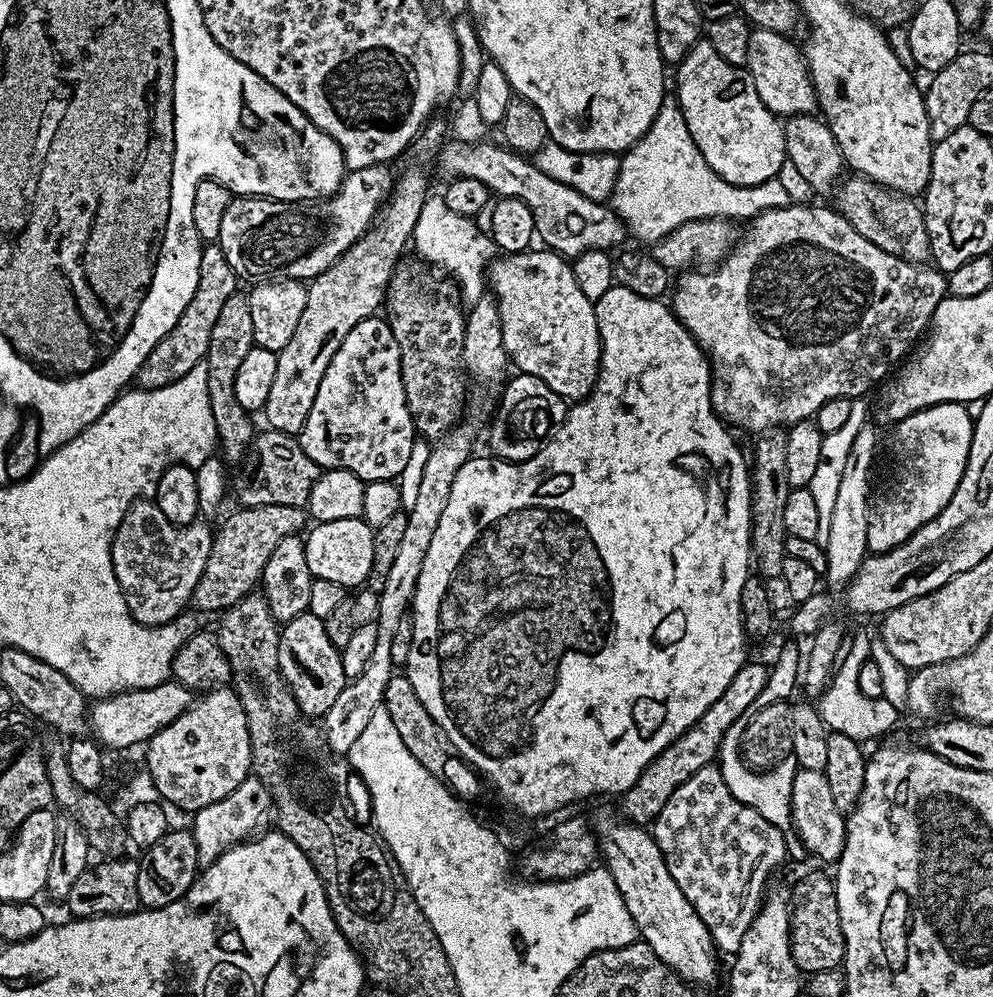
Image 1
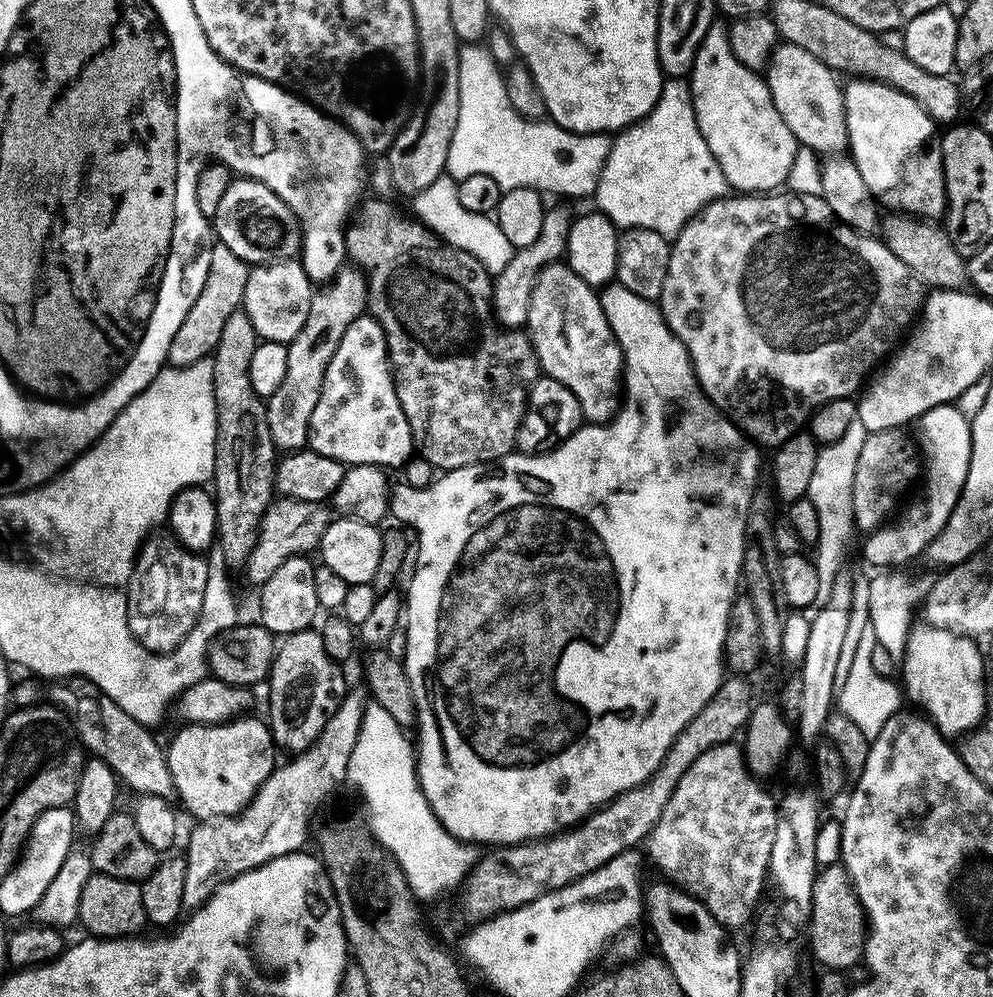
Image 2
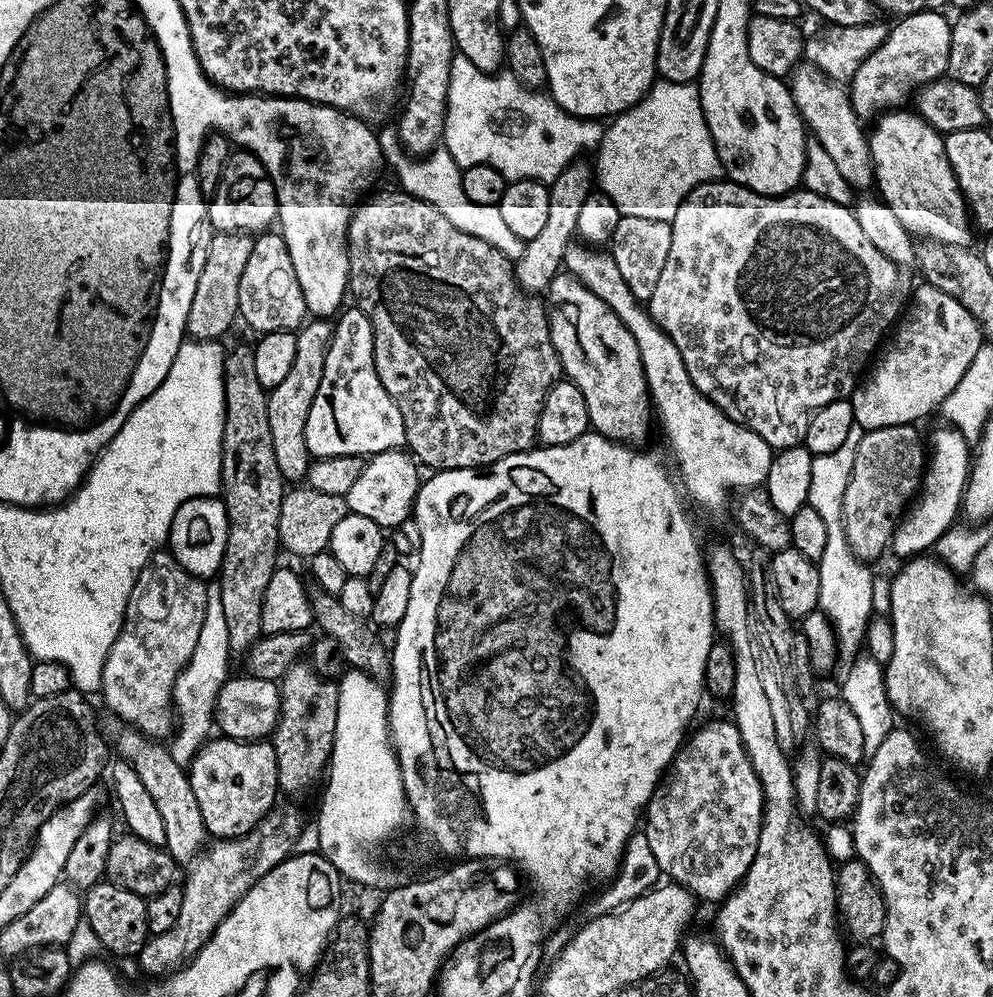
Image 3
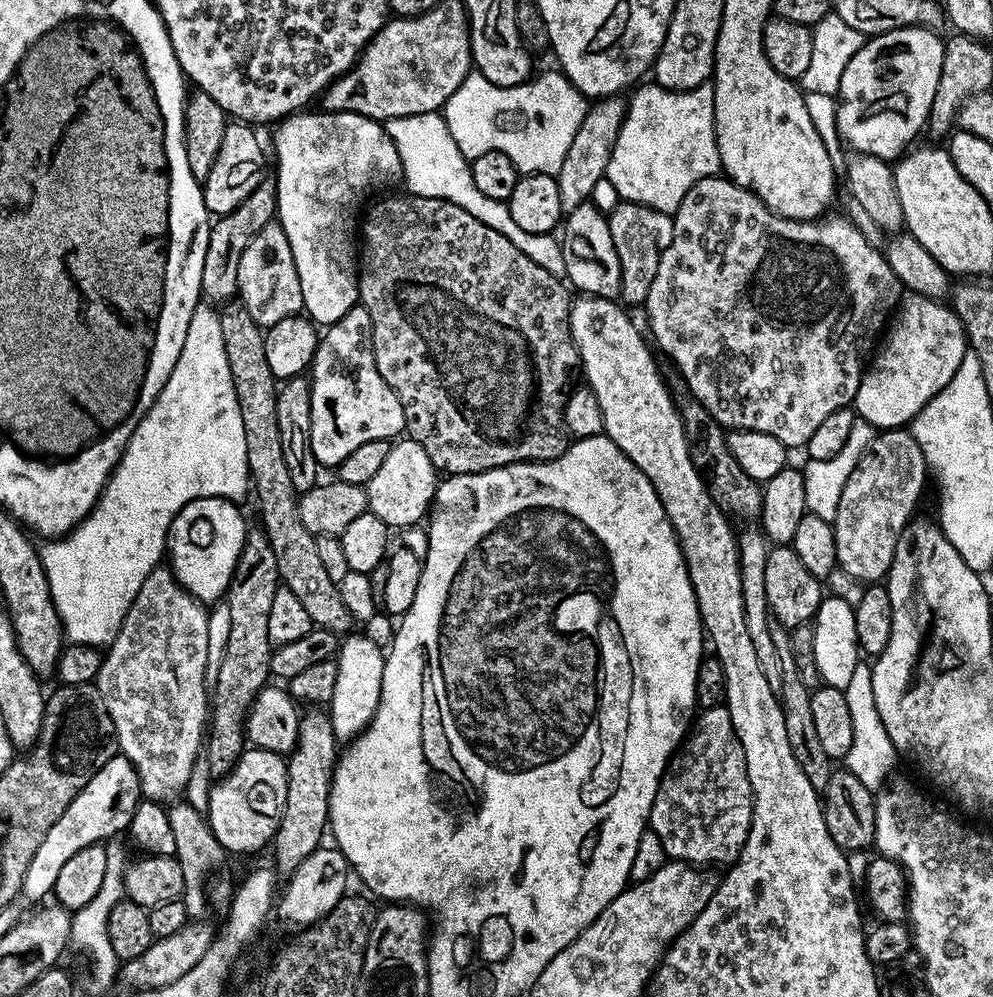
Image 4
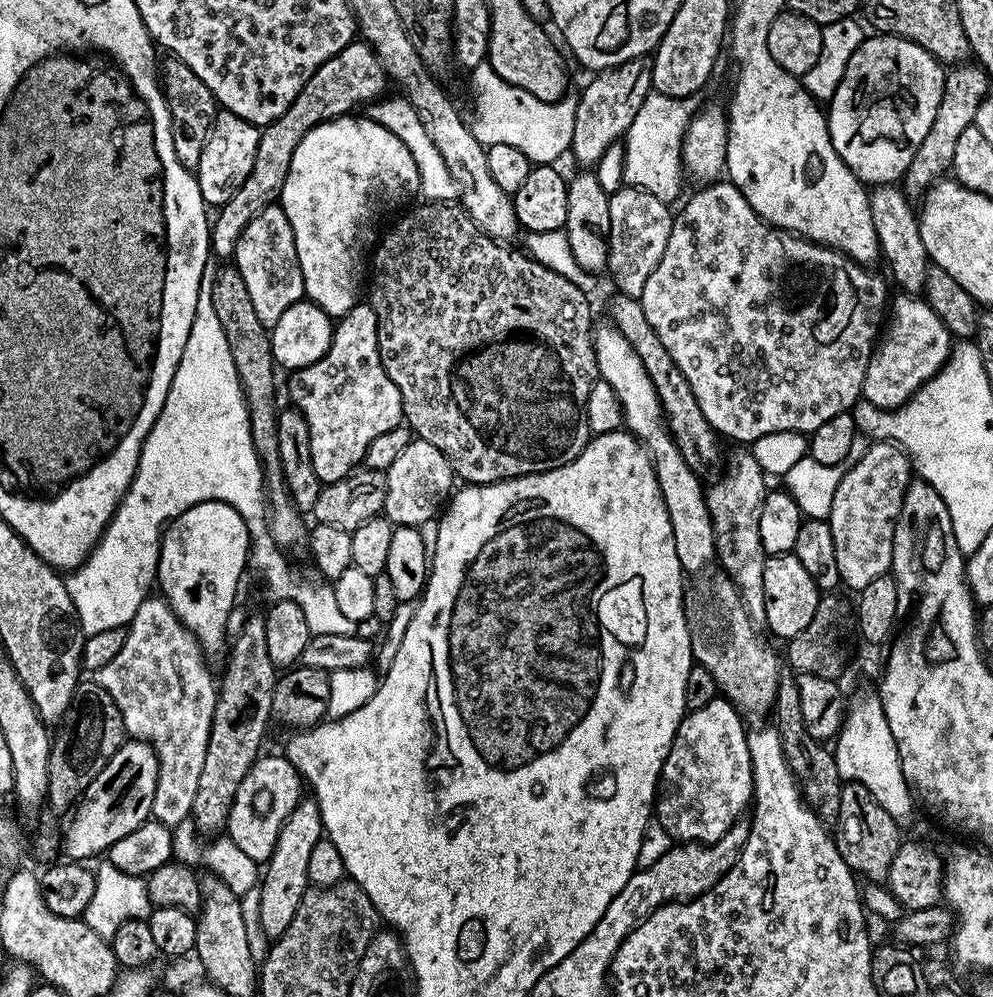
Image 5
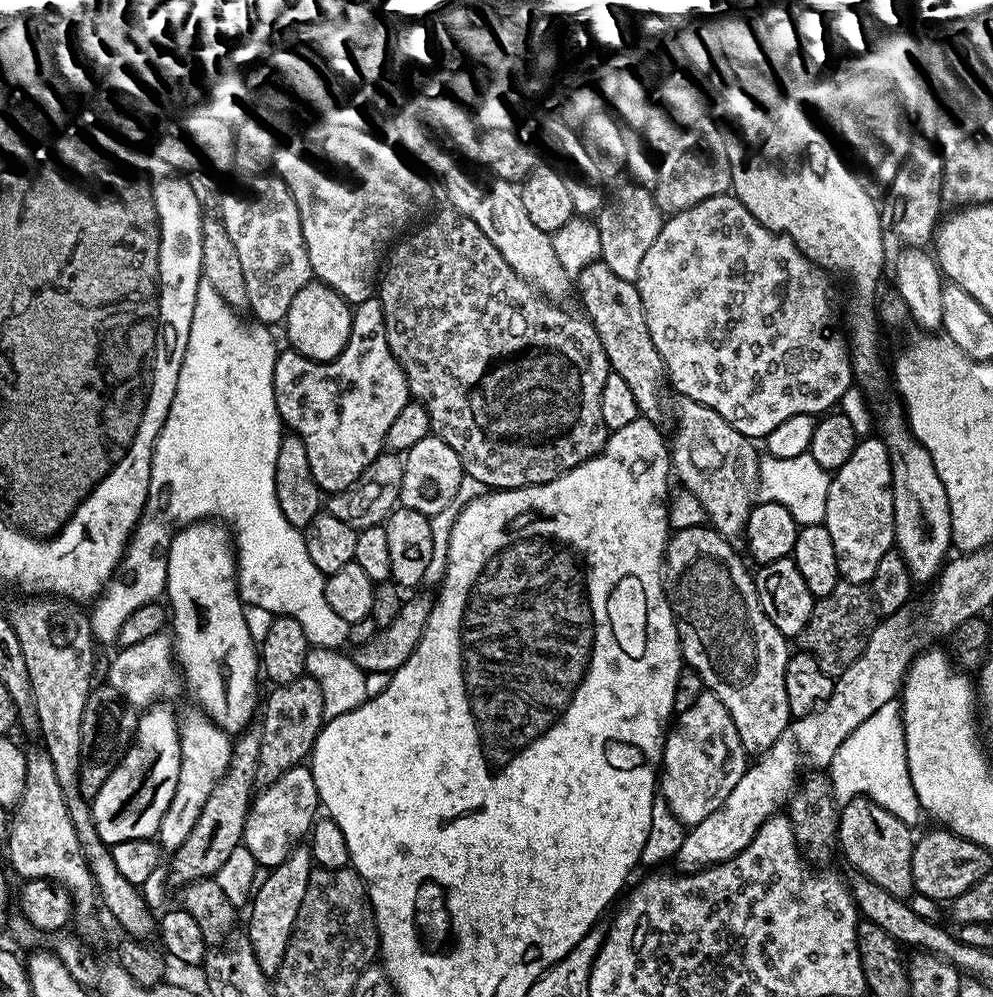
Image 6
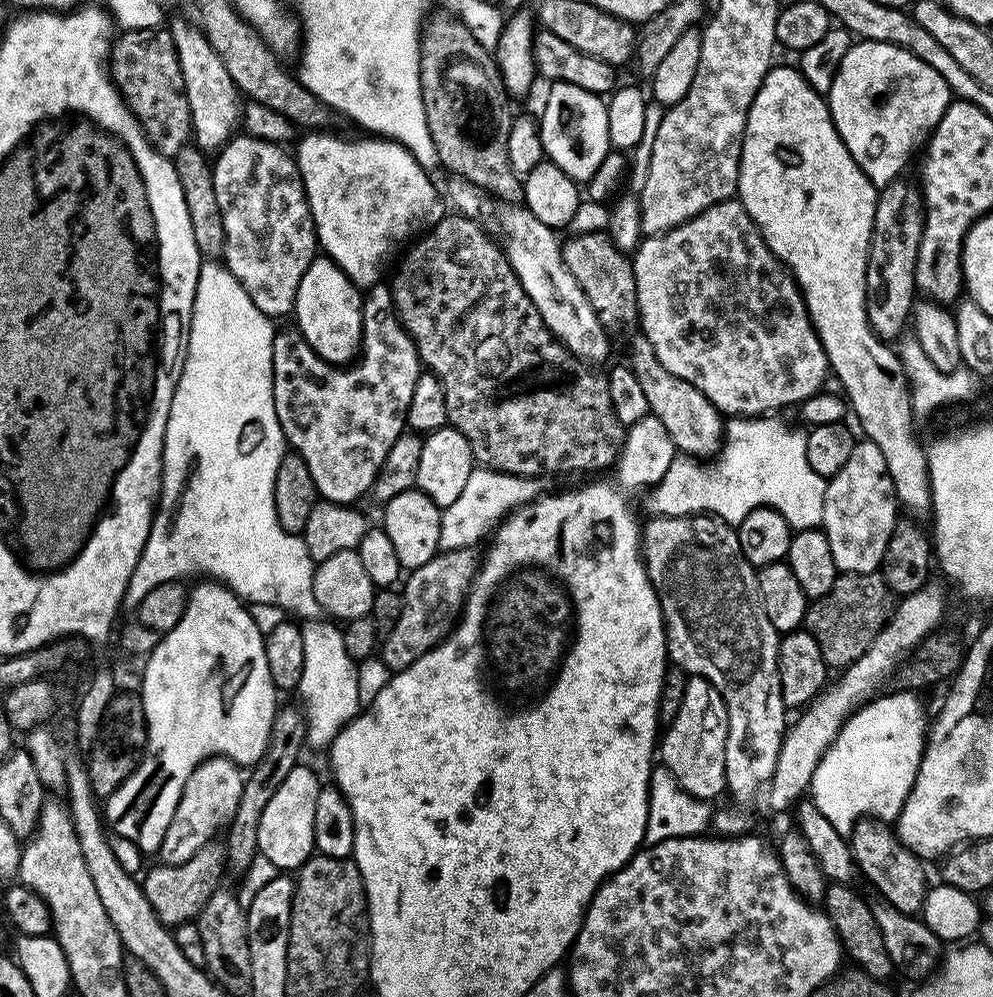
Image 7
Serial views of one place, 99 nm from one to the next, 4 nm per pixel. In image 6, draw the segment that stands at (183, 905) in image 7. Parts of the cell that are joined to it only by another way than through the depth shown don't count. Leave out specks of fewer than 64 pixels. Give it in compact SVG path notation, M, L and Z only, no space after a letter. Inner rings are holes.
M245 730L235 737L226 774L214 786L214 790L210 790L206 804L198 814L198 822L194 822L194 830L190 830L186 842L182 842L179 850L171 853L172 873L168 876L170 883L183 886L195 880L215 877L234 848L242 844L250 801L256 788L259 749L259 731Z

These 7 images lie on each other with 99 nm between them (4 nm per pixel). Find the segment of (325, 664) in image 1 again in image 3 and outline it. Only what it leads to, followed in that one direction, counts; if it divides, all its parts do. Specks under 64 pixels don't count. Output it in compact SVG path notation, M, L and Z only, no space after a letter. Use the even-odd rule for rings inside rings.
M301 662L290 666L278 681L280 689L280 716L270 743L276 755L279 791L285 797L296 798L321 783L332 758L336 719L338 718L337 685L327 676L320 676L311 663Z

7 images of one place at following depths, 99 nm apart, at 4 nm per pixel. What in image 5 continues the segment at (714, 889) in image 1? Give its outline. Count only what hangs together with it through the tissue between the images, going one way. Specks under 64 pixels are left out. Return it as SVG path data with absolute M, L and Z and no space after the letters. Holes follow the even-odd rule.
M720 694L715 696L710 702L706 702L706 706L698 706L697 708L685 711L684 717L680 719L680 725L674 734L674 742L666 754L664 765L660 771L660 783L654 801L655 823L661 824L661 826L672 835L673 841L712 844L715 840L720 840L722 834L726 834L726 830L730 830L730 826L741 819L741 817L745 815L746 809L753 803L752 763L750 762L750 750L748 749L748 734L746 731L746 724L743 724L740 719L742 719L742 716L736 705L731 704L728 699Z

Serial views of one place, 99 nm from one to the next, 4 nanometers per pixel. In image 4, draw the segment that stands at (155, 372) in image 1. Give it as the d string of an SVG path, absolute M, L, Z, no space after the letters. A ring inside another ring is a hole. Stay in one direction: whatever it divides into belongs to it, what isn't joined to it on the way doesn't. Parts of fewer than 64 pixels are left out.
M265 178L252 191L250 198L246 198L246 202L239 204L233 212L227 212L226 215L211 221L206 242L206 258L202 262L202 286L200 287L205 301L220 306L237 295L238 262L242 262L242 253L245 252L246 246L250 246L250 238L254 238L254 234L258 234L262 226L273 223L277 212L276 181Z

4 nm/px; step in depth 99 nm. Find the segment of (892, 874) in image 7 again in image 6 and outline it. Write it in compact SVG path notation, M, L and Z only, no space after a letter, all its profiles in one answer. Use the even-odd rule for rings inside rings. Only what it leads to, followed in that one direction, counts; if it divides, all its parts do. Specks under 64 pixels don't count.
M855 796L852 800L843 801L840 813L840 830L838 833L839 851L844 851L846 859L857 872L866 874L870 882L882 886L894 898L907 901L912 896L912 845L913 829L903 824L890 810L878 806L868 796Z

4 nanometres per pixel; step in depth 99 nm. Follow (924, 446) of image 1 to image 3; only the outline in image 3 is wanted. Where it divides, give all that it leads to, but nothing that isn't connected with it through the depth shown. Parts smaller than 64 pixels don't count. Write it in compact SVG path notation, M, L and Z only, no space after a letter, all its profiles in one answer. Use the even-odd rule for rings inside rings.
M943 427L933 434L932 440L930 436L930 455L920 491L892 535L890 552L899 558L911 558L935 549L937 542L957 523L956 515L961 515L970 473L970 444L958 429Z

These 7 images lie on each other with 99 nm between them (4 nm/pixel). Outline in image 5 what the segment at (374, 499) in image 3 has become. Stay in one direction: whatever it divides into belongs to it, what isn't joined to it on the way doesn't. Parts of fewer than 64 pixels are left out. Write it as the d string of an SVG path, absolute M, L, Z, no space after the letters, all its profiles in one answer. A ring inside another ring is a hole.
M414 438L406 450L398 454L394 466L388 468L383 515L394 526L419 526L427 519L437 519L453 491L452 480L454 473L442 450L438 450L438 446L429 440Z

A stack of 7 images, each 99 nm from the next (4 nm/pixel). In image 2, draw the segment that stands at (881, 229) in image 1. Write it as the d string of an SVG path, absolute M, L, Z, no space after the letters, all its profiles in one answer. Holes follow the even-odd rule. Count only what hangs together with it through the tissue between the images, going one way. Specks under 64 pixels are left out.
M888 214L882 220L882 239L884 245L894 253L929 289L963 289L969 283L968 266L965 257L952 245L943 227L934 225L924 218L911 214Z

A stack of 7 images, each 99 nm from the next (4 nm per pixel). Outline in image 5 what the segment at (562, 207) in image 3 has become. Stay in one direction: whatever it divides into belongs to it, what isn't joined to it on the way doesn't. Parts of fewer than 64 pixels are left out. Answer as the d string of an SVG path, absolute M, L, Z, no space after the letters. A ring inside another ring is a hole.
M648 58L622 62L617 68L607 68L591 77L592 81L584 88L584 93L576 100L574 114L574 134L570 156L580 163L580 166L595 166L602 154L610 146L625 135L634 122L634 114L642 110L642 102L646 102L652 87L652 63Z

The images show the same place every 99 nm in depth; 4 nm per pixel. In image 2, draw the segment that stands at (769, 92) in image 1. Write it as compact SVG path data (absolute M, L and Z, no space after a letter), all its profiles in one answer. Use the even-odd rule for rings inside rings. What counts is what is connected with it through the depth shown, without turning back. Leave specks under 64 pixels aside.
M777 43L768 59L766 79L772 105L782 114L782 122L790 126L797 145L810 148L817 154L843 153L848 147L844 93L837 75L816 58L810 50L790 43Z

